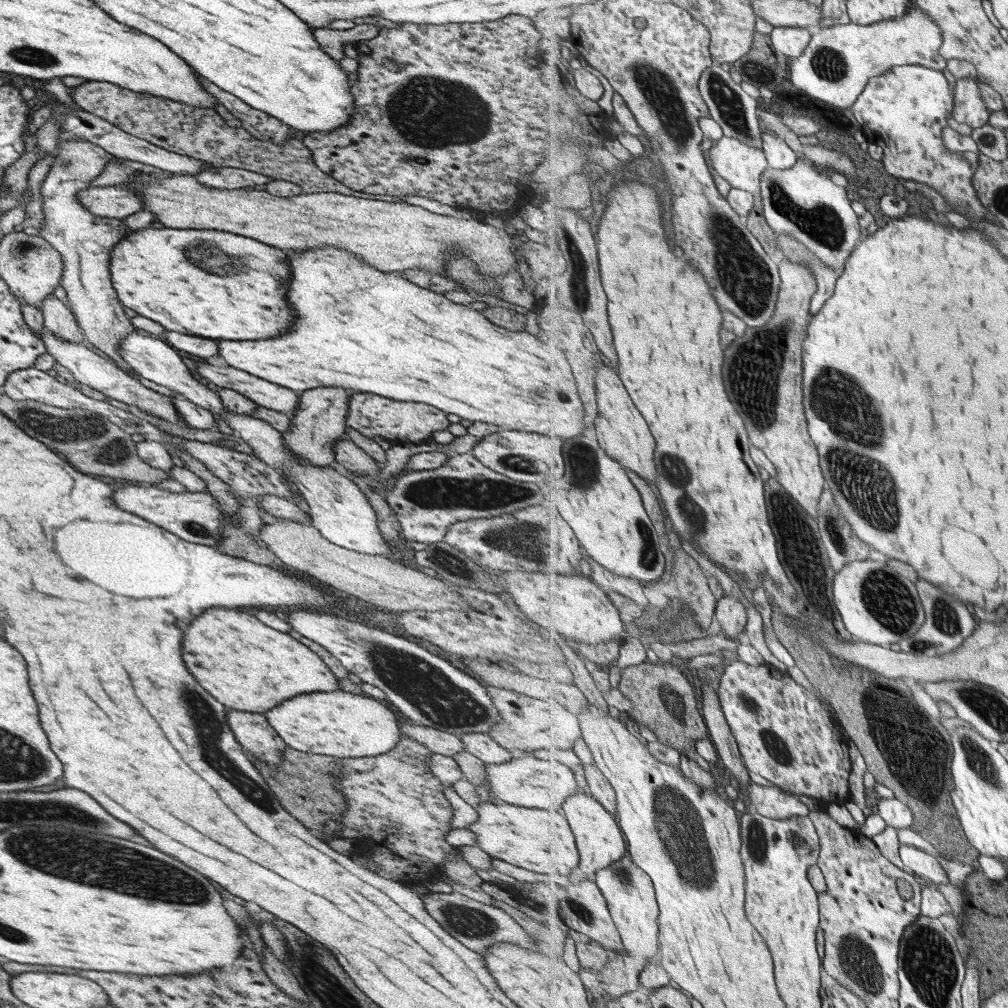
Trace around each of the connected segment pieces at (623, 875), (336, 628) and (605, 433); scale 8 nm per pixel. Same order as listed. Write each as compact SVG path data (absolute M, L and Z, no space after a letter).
M626 855L609 868L600 870L596 874L595 882L606 896L610 914L619 928L621 940L625 946L623 953L610 955L610 961L606 967L596 972L597 978L609 986L609 988L603 988L605 992L609 992L609 996L623 996L639 991L642 988L640 973L652 961L656 961L660 953L659 916L661 907L658 903L653 879L646 870L643 870L643 867Z
M293 608L289 609L286 614L291 629L322 646L343 665L347 672L360 677L362 682L377 686L385 694L385 700L389 701L388 704L393 704L403 716L414 723L458 736L468 732L488 734L494 725L499 724L499 714L483 684L453 667L449 661L438 655L429 654L421 646L405 640L405 638L384 632L381 628L360 621L350 621L343 616L329 615L323 611Z
M599 366L598 372L596 380L599 380L599 416L595 421L597 430L593 432L593 436L598 438L598 442L607 455L617 460L623 467L627 466L633 472L641 474L641 478L649 480L655 485L657 478L659 478L657 464L655 464L657 440L650 430L650 424L637 406L633 404L620 374L613 370L613 366Z

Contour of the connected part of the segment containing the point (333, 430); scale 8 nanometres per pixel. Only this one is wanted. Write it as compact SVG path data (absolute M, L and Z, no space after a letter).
M317 387L302 391L298 403L290 416L289 431L281 434L283 448L303 464L315 468L327 468L335 458L333 443L344 439L346 430L345 417L352 390L341 387Z

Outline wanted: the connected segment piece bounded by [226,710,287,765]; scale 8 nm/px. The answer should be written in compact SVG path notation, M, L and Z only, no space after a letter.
M231 710L227 714L226 723L235 740L246 752L245 756L248 754L250 758L268 765L278 764L282 760L282 753L287 746L271 725L265 722L263 714Z

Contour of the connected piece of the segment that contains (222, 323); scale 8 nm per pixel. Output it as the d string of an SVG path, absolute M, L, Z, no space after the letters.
M145 228L129 234L111 250L109 272L119 302L125 308L157 322L165 330L211 340L265 340L285 334L295 316L289 308L287 320L285 290L289 282L289 268L285 254L281 249L255 239L219 230Z

